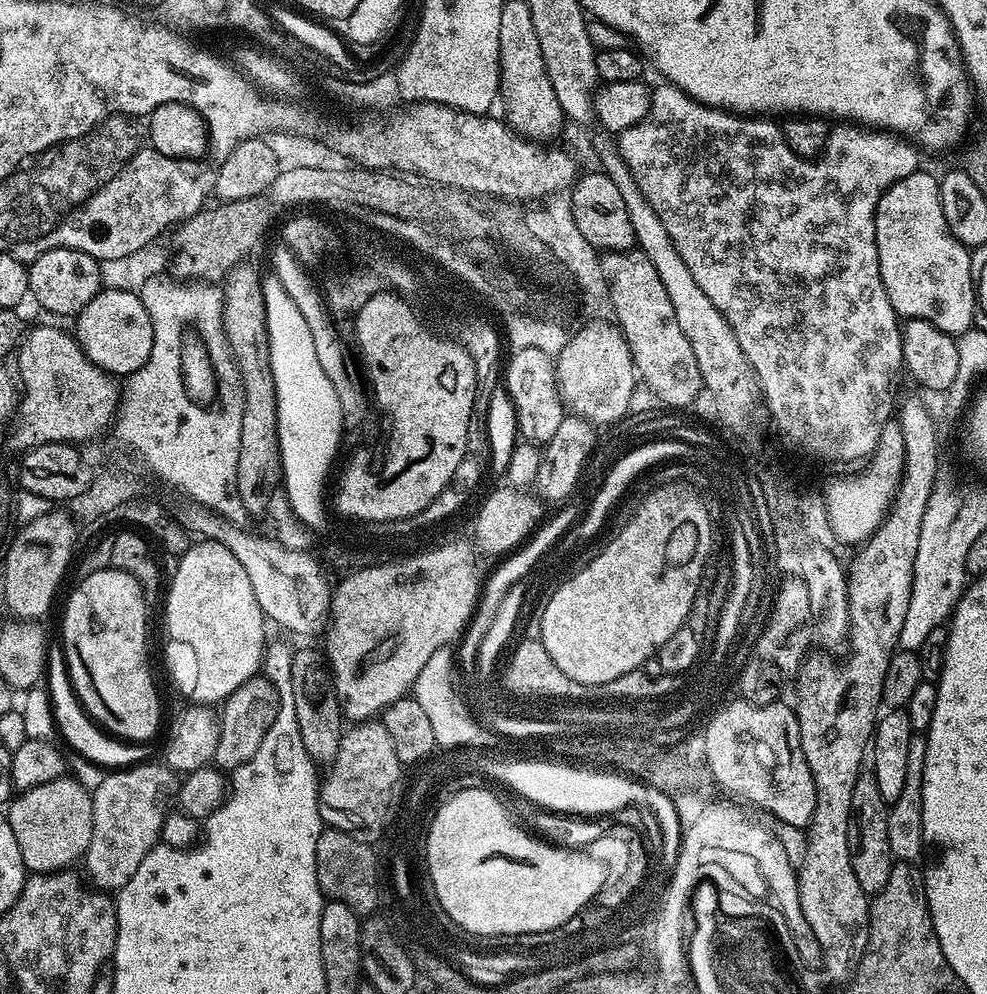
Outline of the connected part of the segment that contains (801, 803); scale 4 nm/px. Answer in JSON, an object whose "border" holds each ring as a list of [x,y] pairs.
{"border":[[[739,698],[733,700],[733,704],[718,709],[702,728],[705,758],[715,783],[738,799],[761,808],[764,814],[807,829],[816,805],[816,783],[812,776],[796,776],[792,769],[792,752],[794,756],[800,747],[793,705],[777,702],[754,706]]]}

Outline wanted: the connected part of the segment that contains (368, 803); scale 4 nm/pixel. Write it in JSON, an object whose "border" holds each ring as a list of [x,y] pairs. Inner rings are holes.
{"border":[[[372,718],[367,722],[356,722],[345,731],[340,740],[338,754],[327,769],[328,777],[323,777],[320,789],[320,819],[330,828],[361,828],[366,832],[376,832],[380,820],[384,820],[384,808],[388,808],[394,799],[392,776],[402,767],[398,754],[394,754],[394,742],[386,726],[379,719]]]}

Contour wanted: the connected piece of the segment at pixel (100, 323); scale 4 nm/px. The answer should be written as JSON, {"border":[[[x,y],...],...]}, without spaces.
{"border":[[[105,287],[75,317],[76,343],[103,372],[113,378],[126,378],[138,370],[150,358],[150,346],[154,346],[154,326],[150,326],[150,314],[142,306],[135,291]]]}

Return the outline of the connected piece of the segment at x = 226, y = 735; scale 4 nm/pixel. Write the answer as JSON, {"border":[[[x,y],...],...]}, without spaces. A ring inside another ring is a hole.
{"border":[[[263,674],[250,677],[242,682],[242,686],[238,686],[238,690],[231,692],[222,701],[222,711],[219,713],[221,733],[213,756],[215,767],[231,774],[238,766],[250,762],[250,758],[254,758],[254,753],[258,751],[258,746],[262,746],[262,738],[266,738],[266,730],[270,730],[279,705],[279,694]]]}

